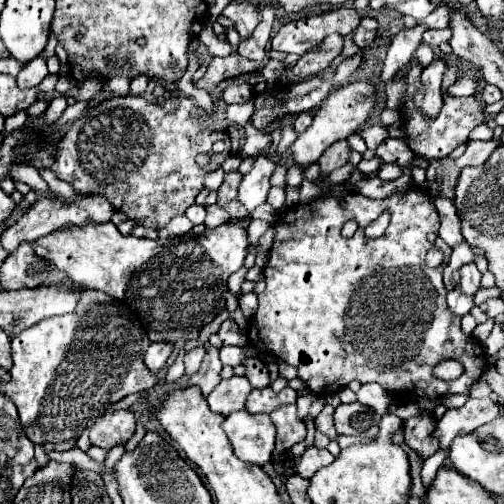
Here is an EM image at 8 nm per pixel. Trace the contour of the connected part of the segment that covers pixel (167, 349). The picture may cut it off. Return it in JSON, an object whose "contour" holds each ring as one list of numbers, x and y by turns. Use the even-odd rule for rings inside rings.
{"contour":[[151,343,145,353,145,363,151,373,159,373,173,351,173,343]]}

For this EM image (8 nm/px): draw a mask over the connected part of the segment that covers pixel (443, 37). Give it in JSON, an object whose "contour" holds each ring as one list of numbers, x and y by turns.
{"contour":[[449,27,447,29,427,29,423,33,423,41,431,47,439,47,441,43,445,43,449,39,451,39,451,29]]}

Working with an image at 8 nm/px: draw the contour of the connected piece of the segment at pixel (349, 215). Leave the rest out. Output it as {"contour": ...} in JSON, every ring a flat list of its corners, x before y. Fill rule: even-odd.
{"contour":[[413,187,405,193,395,193,387,199,369,199,369,197,363,197,361,193,349,193,345,195,343,199,335,199,335,197,325,197,325,199,319,199,315,201,313,205,307,205,307,207,295,207,295,209,289,209,277,223,275,227,275,241,273,241,273,247,269,249,269,259,267,259,267,265,263,269,263,275,265,275,265,283,267,283,267,289,259,295,259,309,257,313,251,317,249,321,249,329,247,329,247,337,251,341,251,345,265,353,265,355,275,355,275,357,281,357,285,363,293,365,299,373,299,379,307,383,309,391,319,395,319,397,329,397,329,395,335,395,339,389,343,389,347,383,351,383,353,379,359,381,359,383,379,383,383,389,387,389,389,393,395,393,395,395,413,395,417,393,417,397,413,399,419,399,419,397,443,397,443,395,451,395,451,393,461,393,461,395,469,395,469,387,483,375,485,371,485,365,487,365,487,359,483,359,483,347,479,347,477,339,471,337,471,335,465,335,461,331,461,317,453,315,447,307,447,289,443,285,443,269,447,267,449,263,449,257,451,257,451,247,437,235,439,231,439,215,431,203,431,197,427,197,421,189],[383,211,389,211,391,213,391,223,387,227,387,231,377,237,377,239,367,239,363,235,363,229,373,223],[345,221,357,221,359,229,357,233,351,237,351,239,343,239,341,237,341,227],[433,243,445,253,445,263,437,269,429,269,425,265,425,253,433,247],[447,359,455,359,463,365,463,375,455,381,441,381,441,379,435,379,433,375,433,369,437,363,441,361,447,361]]}

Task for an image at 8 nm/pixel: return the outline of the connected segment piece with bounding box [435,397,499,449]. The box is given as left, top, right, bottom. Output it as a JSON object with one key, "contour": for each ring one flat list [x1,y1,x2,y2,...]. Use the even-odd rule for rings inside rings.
{"contour":[[485,397,485,399,467,399,467,403,459,409,447,409,447,413,439,419,435,437,441,443,441,449,449,449,455,437,467,435,477,427,493,421,499,415,499,405]]}

